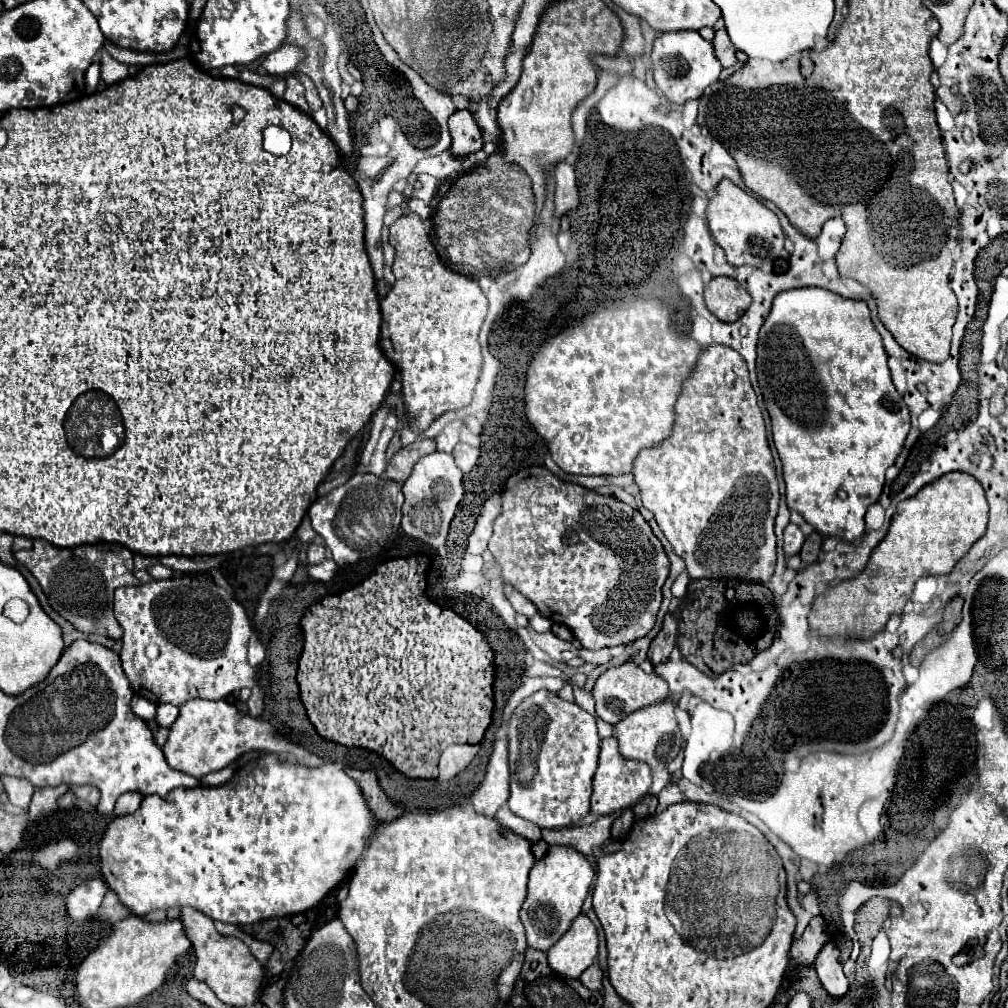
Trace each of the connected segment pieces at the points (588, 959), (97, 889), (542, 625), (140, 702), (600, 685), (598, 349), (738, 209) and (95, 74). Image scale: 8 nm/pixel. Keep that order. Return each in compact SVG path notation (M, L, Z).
M579 915L569 931L549 949L549 965L563 977L577 979L589 965L595 963L599 935L587 915Z
M89 879L89 881L79 883L67 895L69 917L75 921L83 921L83 919L93 917L107 891L109 891L109 885L103 879Z
M535 613L535 615L529 619L529 625L531 625L533 631L537 631L537 633L545 633L545 631L551 629L551 621L545 619L541 613Z
M135 695L133 701L131 701L131 709L133 709L143 721L151 721L151 719L155 719L155 709L157 709L157 705L145 701L145 697Z
M627 661L627 663L619 665L619 667L609 667L605 673L599 675L599 679L597 679L595 687L593 687L593 697L597 701L597 707L595 707L597 715L603 721L615 725L615 723L619 723L621 719L625 719L627 715L631 715L637 709L643 709L647 705L665 701L669 697L669 689L667 689L665 679L661 679L655 673L645 673L641 667Z
M625 297L607 301L599 311L563 329L535 353L525 383L525 415L547 441L555 463L573 475L623 475L631 473L637 453L671 435L675 421L673 403L681 383L693 369L701 345L671 329L667 307L655 297Z
M723 179L723 183L719 183L715 197L709 201L707 221L717 245L725 251L727 261L733 267L761 267L765 259L777 259L783 251L785 235L781 231L777 215L729 179Z
M93 63L89 69L87 69L87 73L85 73L85 85L87 85L87 93L95 93L95 89L97 89L97 83L101 81L101 67L99 67L99 63Z

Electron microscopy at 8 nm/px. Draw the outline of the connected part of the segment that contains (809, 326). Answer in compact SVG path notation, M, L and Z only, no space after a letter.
M791 289L783 291L775 297L773 309L769 317L765 319L765 325L759 331L759 345L757 345L757 377L759 377L759 387L765 399L765 407L771 415L771 427L773 427L773 443L777 447L777 453L783 463L783 479L787 485L787 505L789 509L795 509L803 515L803 519L821 535L821 537L837 537L841 541L853 543L857 537L865 533L865 513L869 505L877 503L883 483L885 483L885 471L895 463L897 455L903 449L905 437L909 433L911 421L909 421L909 409L903 403L903 397L897 393L891 373L887 367L887 353L881 343L881 335L871 323L869 309L865 301L851 301L845 299L833 291L827 289Z

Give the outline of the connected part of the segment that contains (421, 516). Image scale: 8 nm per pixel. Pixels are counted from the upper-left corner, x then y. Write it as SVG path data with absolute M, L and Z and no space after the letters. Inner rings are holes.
M431 453L419 459L419 463L413 469L413 475L403 483L403 521L401 529L415 539L425 539L433 549L439 549L445 545L451 521L455 511L459 507L459 501L463 499L463 473L455 465L453 455L449 453ZM441 543L441 545L439 545Z

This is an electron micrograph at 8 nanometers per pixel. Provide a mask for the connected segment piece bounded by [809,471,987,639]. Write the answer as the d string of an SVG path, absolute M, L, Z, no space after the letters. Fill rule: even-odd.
M947 473L937 481L925 485L915 497L909 497L897 505L897 511L891 519L891 527L887 537L875 547L867 567L849 581L839 581L833 587L827 587L825 593L817 595L813 609L809 613L809 629L817 631L821 637L853 637L853 639L869 639L877 631L885 627L891 615L903 615L905 603L911 599L913 585L917 579L927 575L947 575L953 571L955 563L967 555L969 547L987 529L987 499L983 487L975 477L967 473Z

